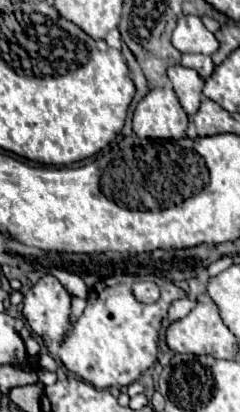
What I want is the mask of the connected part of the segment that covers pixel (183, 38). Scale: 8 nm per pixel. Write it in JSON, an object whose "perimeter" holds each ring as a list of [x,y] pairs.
{"perimeter":[[[197,16],[179,18],[171,40],[179,52],[213,54],[219,48],[217,38],[203,26],[201,18],[197,18]]]}

